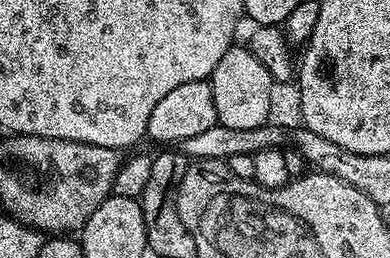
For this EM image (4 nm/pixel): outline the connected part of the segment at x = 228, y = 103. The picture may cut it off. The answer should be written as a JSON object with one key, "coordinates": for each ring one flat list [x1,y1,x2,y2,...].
{"coordinates":[[248,47,229,48,227,54,223,54,223,58,219,58,219,66,215,66,211,77,217,123,235,130,262,127,268,118,273,82,267,66,263,66,263,62,259,62,259,58,255,58,255,54,251,54]]}

